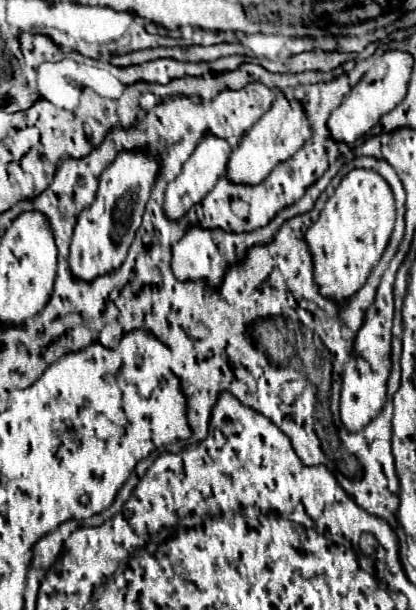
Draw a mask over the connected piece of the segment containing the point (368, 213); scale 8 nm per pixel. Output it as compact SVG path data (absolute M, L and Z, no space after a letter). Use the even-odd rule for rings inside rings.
M355 168L341 180L341 190L335 190L319 218L323 218L323 224L333 226L341 224L343 220L353 220L353 226L343 226L343 234L337 236L337 244L321 242L319 250L315 250L315 282L321 286L321 294L335 300L345 300L363 286L369 270L379 262L387 246L395 224L391 188L375 170ZM353 206L357 206L357 214L353 214Z

